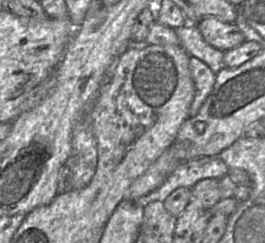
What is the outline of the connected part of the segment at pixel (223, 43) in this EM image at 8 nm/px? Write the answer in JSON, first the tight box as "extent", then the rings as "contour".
{"extent":[196,17,246,52],"contour":[[[205,17],[196,27],[208,44],[223,52],[246,42],[244,34],[235,23],[225,23],[214,17]]]}

